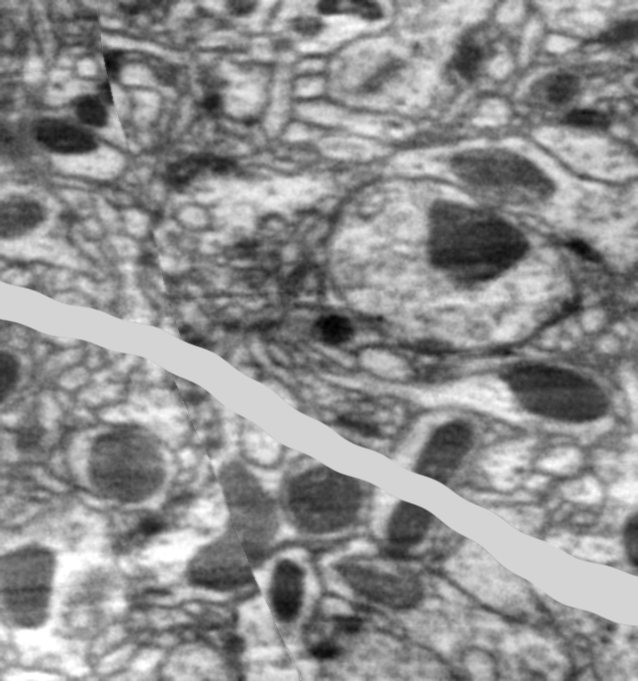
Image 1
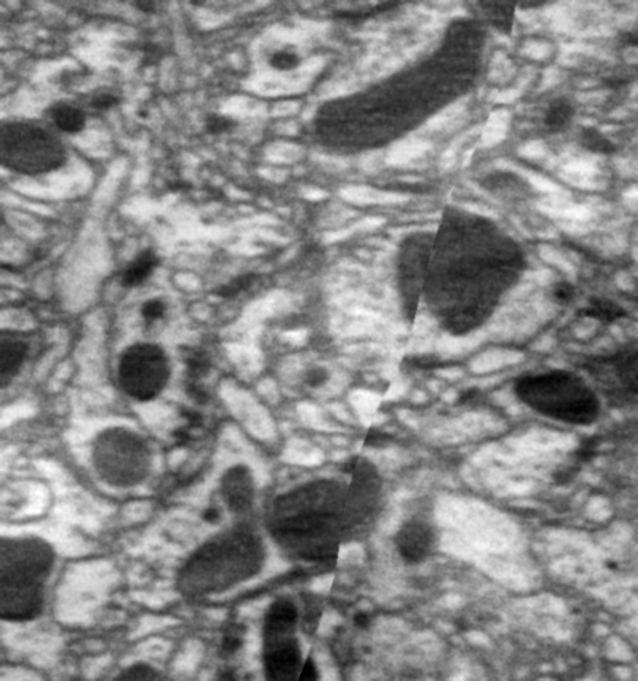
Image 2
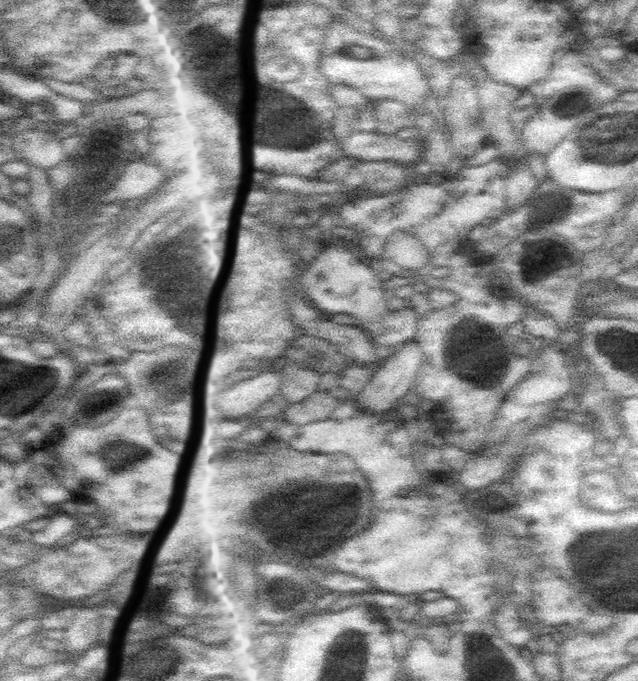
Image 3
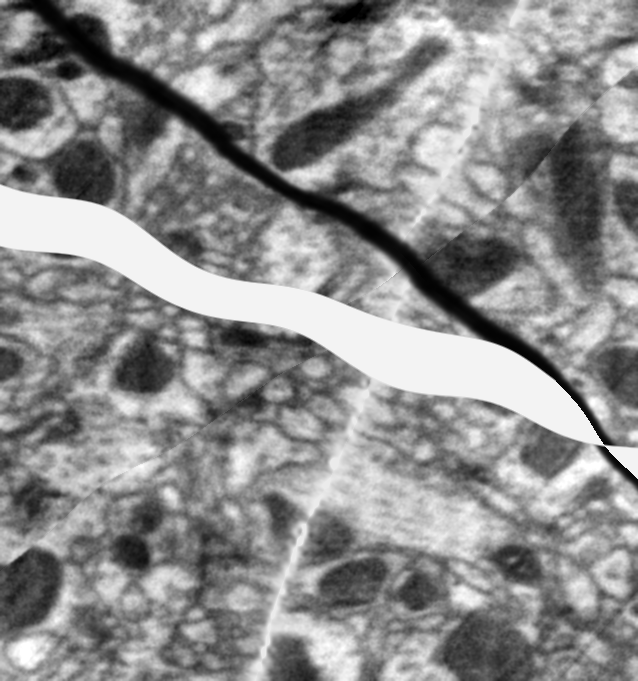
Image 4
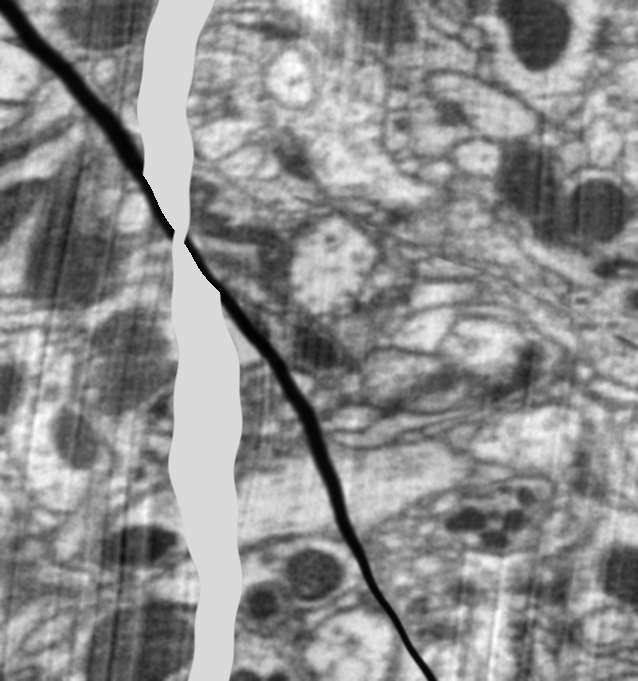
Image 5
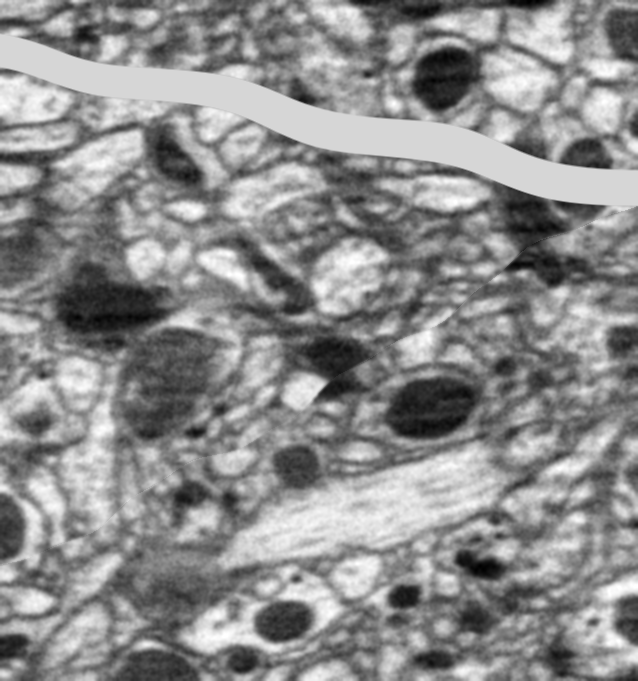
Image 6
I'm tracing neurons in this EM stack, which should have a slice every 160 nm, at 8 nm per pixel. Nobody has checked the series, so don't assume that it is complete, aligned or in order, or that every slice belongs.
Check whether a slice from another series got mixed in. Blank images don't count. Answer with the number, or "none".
none

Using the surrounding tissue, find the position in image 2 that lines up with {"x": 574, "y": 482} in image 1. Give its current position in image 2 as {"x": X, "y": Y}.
{"x": 576, "y": 495}

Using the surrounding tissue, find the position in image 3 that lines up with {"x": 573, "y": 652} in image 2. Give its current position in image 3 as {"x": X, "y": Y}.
{"x": 90, "y": 664}

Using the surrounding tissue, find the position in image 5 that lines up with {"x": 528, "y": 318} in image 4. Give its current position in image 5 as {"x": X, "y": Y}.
{"x": 93, "y": 321}

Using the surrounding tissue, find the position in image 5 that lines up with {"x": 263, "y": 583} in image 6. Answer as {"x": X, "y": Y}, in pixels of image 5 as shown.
{"x": 301, "y": 534}

